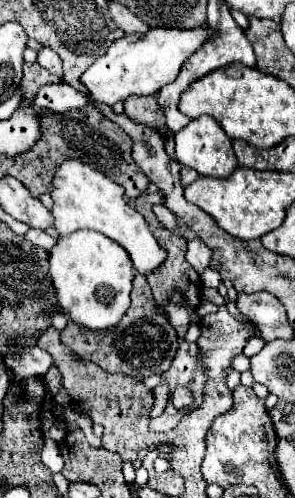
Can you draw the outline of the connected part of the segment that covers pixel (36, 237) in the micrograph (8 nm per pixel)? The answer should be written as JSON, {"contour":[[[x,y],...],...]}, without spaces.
{"contour":[[[31,229],[27,235],[25,235],[33,245],[45,249],[45,251],[51,251],[55,245],[57,245],[57,239],[55,237],[49,237],[45,231],[41,229]]]}

